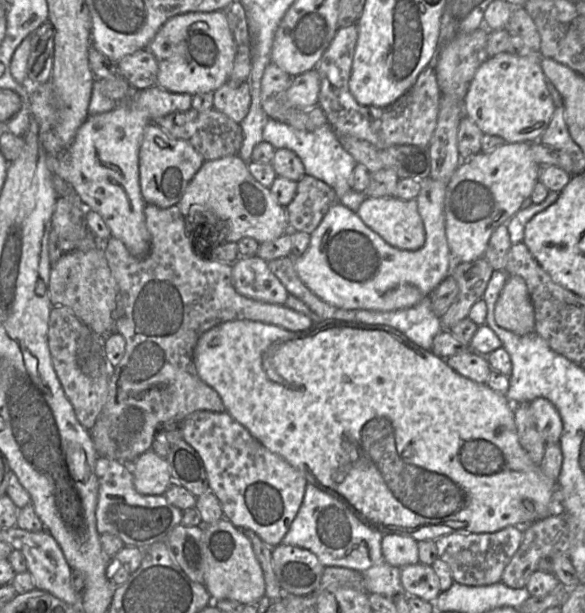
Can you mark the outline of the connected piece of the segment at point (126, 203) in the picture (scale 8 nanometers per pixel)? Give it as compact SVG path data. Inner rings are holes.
M158 85L135 90L131 96L117 102L111 111L89 115L77 130L71 145L62 149L61 155L53 157L47 154L47 167L72 187L86 209L92 209L102 216L111 236L123 242L129 253L136 258L147 256L151 248L151 235L144 215L146 203L139 183L139 149L144 129L149 123L167 114L190 109L192 96L188 93L170 92Z

